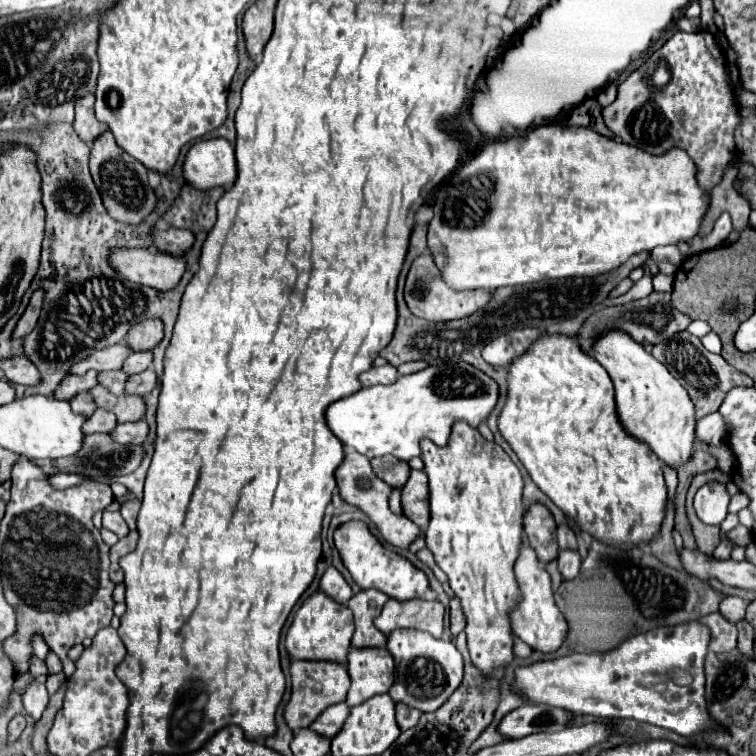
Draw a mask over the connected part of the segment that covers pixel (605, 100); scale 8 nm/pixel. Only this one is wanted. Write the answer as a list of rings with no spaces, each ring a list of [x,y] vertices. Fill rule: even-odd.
[[[606,84],[606,86],[598,92],[598,96],[596,96],[596,100],[598,100],[602,106],[612,104],[614,98],[616,98],[616,84]]]

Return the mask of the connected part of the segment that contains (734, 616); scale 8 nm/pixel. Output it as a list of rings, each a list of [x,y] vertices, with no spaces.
[[[726,596],[726,598],[720,602],[718,612],[720,612],[728,622],[736,624],[736,622],[740,622],[740,620],[744,618],[746,606],[748,606],[748,604],[746,604],[742,598],[738,598],[738,596]]]

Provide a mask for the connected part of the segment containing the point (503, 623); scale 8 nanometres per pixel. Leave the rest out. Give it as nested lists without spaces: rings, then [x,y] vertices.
[[[456,424],[452,428],[450,442],[444,448],[436,448],[430,440],[420,442],[424,472],[430,480],[430,524],[426,528],[426,548],[434,554],[436,564],[448,576],[448,584],[454,596],[460,598],[466,616],[466,638],[472,664],[486,676],[496,668],[504,668],[514,660],[514,632],[510,624],[510,612],[520,604],[520,588],[514,576],[514,562],[520,554],[522,534],[522,476],[508,454],[494,442],[482,438],[480,432],[468,428],[468,424]]]

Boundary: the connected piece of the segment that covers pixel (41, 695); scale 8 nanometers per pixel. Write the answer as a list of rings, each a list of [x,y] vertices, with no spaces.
[[[32,680],[32,684],[28,686],[26,694],[22,696],[22,702],[24,702],[24,708],[26,708],[28,716],[32,716],[34,720],[40,720],[42,712],[44,712],[46,706],[48,706],[46,686],[44,686],[44,684],[38,684],[36,680]]]

